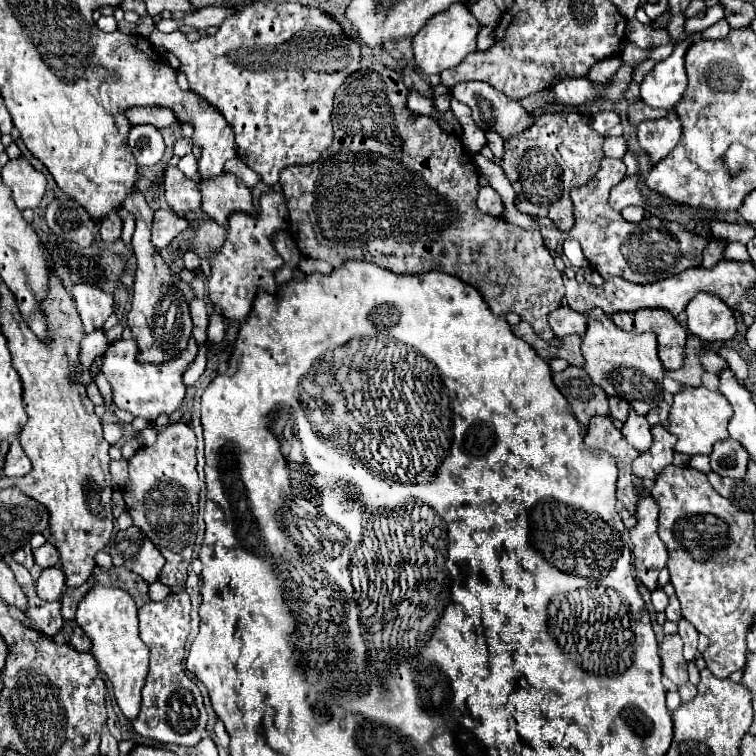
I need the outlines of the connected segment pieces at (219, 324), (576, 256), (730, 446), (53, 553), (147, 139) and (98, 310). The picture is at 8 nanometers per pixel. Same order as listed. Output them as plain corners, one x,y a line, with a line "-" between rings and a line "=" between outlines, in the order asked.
212,315
208,325
208,341
212,345
218,345
222,339
224,339
224,321
218,319
218,315
=
568,239
562,247
564,247
564,255
568,257
568,261
570,261
574,267
586,267
586,265
588,265
588,261
586,261
586,257
584,257
578,241
=
726,439
722,443
714,445
714,451
710,453
710,465
712,471
730,477
730,479
742,479
746,475
746,465
748,465
748,455
734,443
732,439
=
48,541
44,543
42,547
34,549
34,561
40,569
46,569
46,567
54,567
58,563
58,549
=
136,125
130,129
128,145
140,167
156,165
164,155
164,139
152,125
=
74,285
72,297
86,335
102,327
104,321
112,315
112,297
102,289
96,289
92,285

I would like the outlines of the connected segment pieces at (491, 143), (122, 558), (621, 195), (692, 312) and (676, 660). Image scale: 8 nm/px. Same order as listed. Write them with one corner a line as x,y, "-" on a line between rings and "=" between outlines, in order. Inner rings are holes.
486,131
486,139
488,139
488,147
492,149
496,159
502,159
504,155
504,141
500,139
500,135
496,131
=
132,525
126,531
118,531
108,545
108,553
116,567
130,569
148,585
158,581
158,571
162,569
164,559
154,543
138,527
=
640,175
624,177
612,191
610,191
610,205
616,211
622,211
626,205
638,205
644,207
646,197
638,189
638,179
=
698,293
686,307
686,327
704,341
728,341
736,333
736,319
718,295
=
666,635
660,645
662,657
662,673
676,685
684,685
688,681
686,659
682,655
682,639
678,635

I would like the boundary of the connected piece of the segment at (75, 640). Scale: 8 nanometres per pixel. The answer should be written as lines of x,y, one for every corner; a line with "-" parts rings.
74,627
74,633
72,633
72,637
70,637
70,645
72,645
76,651
88,653
90,647
92,647
92,641
86,637
86,633
80,631
80,627

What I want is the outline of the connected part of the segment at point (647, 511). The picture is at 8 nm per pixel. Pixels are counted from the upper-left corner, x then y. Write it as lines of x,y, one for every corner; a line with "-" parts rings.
642,489
638,493
638,509
636,527
630,529
630,541
632,541
632,555
636,565
636,577
654,591
658,585
658,573
662,567
666,567
668,551
664,543
658,537
658,503
650,495
648,489

